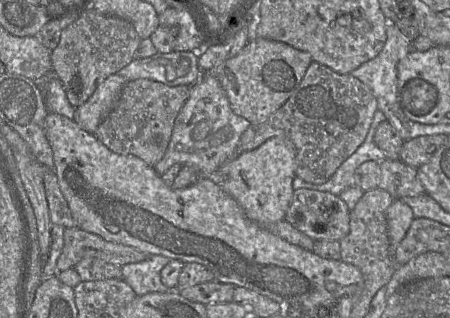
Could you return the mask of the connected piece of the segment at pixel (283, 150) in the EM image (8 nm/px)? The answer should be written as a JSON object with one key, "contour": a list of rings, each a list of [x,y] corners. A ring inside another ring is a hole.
{"contour":[[[273,137],[258,148],[240,153],[235,159],[219,167],[210,178],[233,197],[245,215],[262,227],[285,218],[294,192],[295,148],[285,137]]]}

